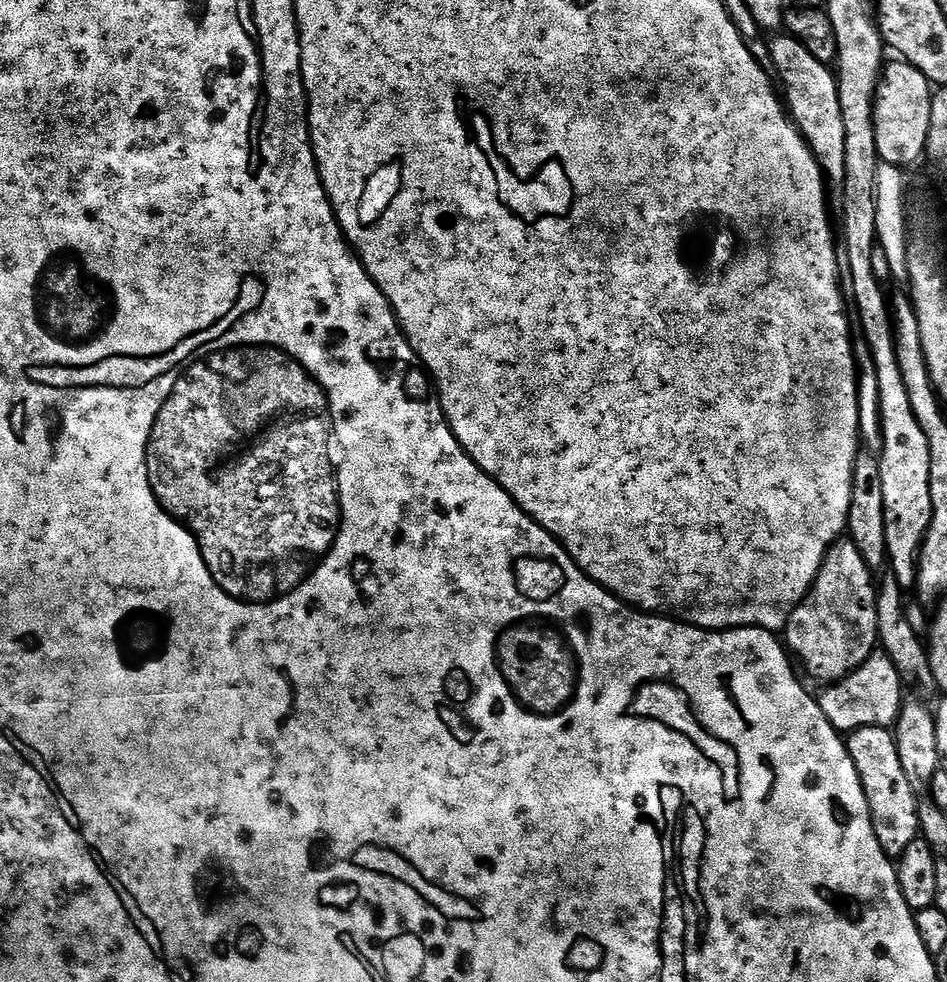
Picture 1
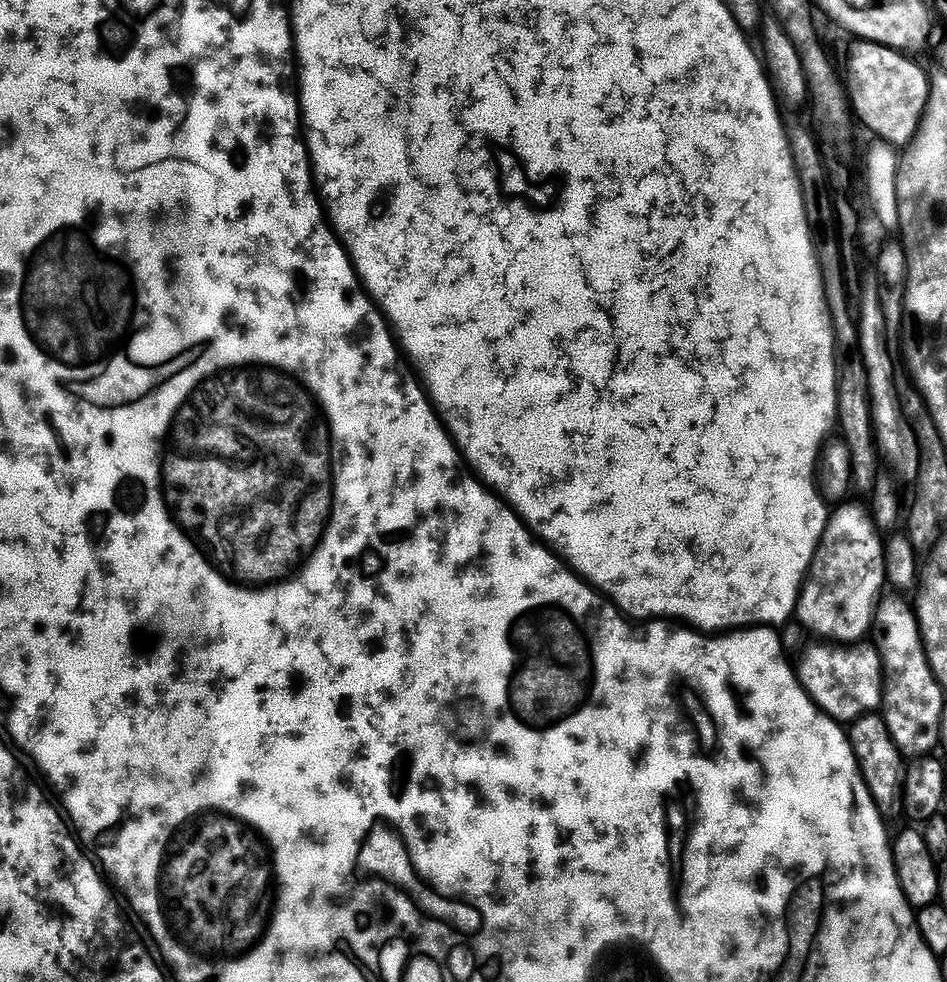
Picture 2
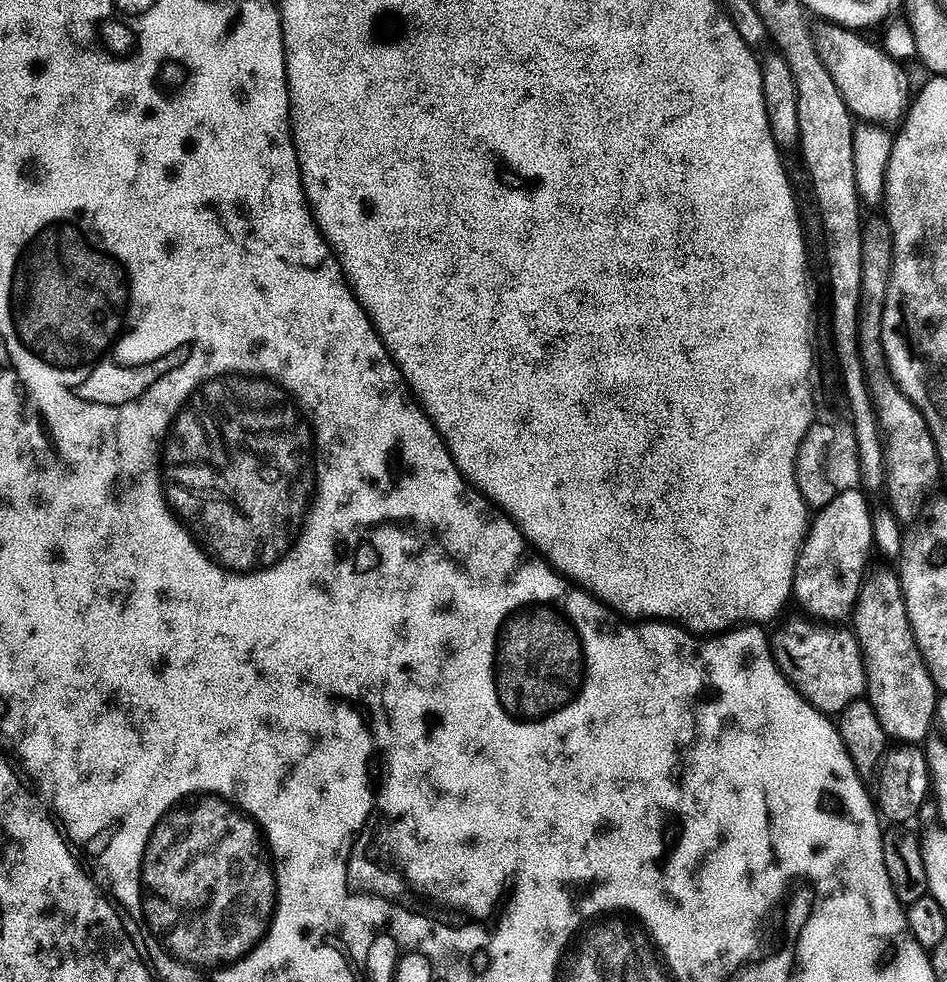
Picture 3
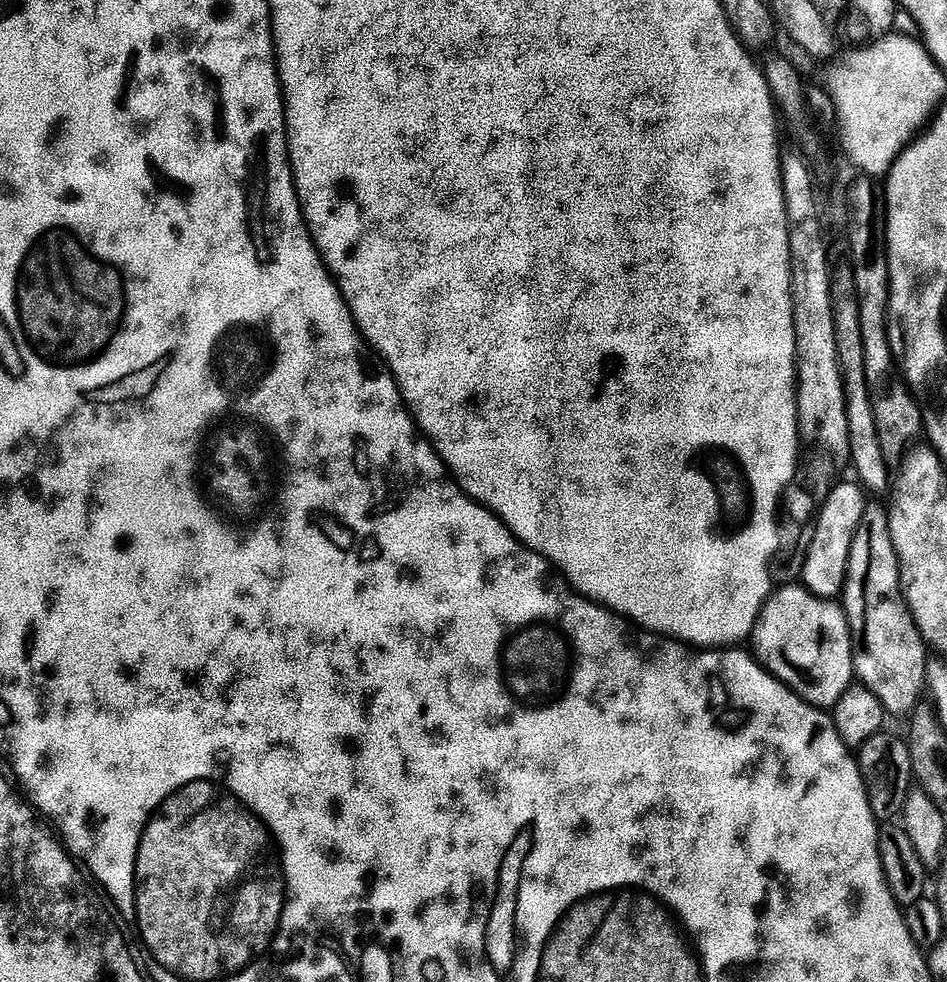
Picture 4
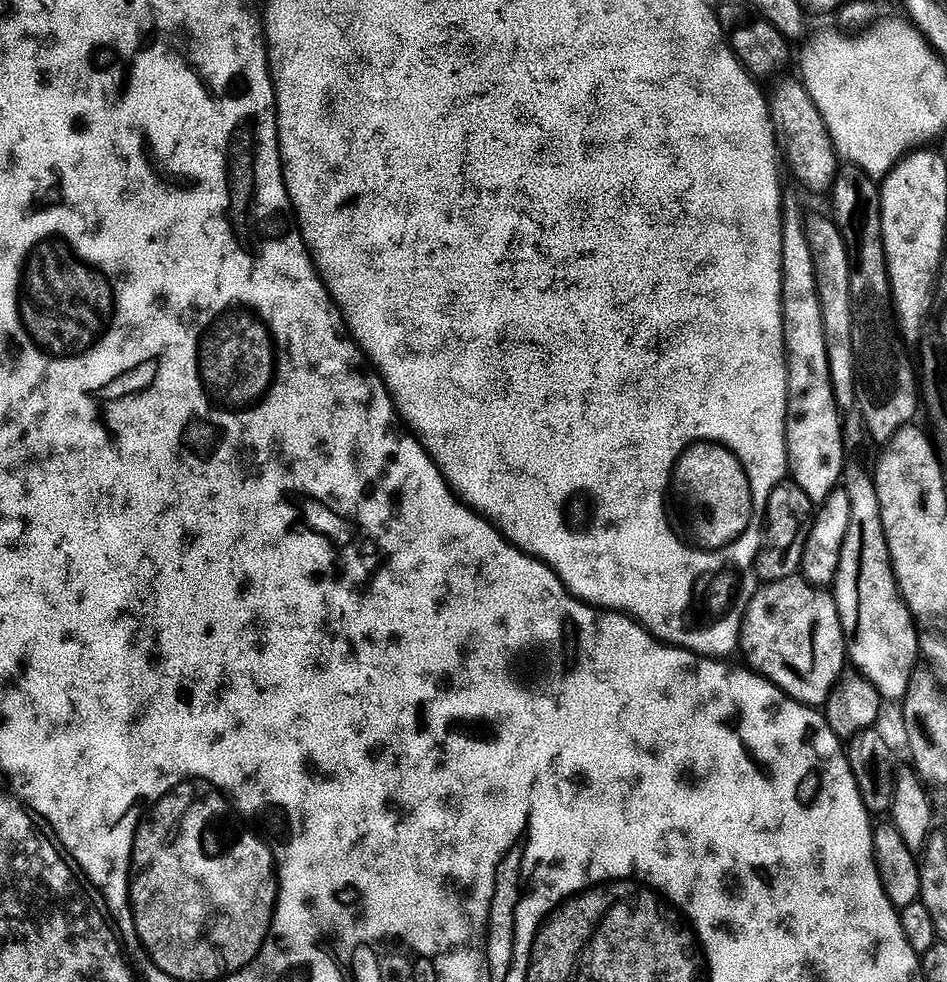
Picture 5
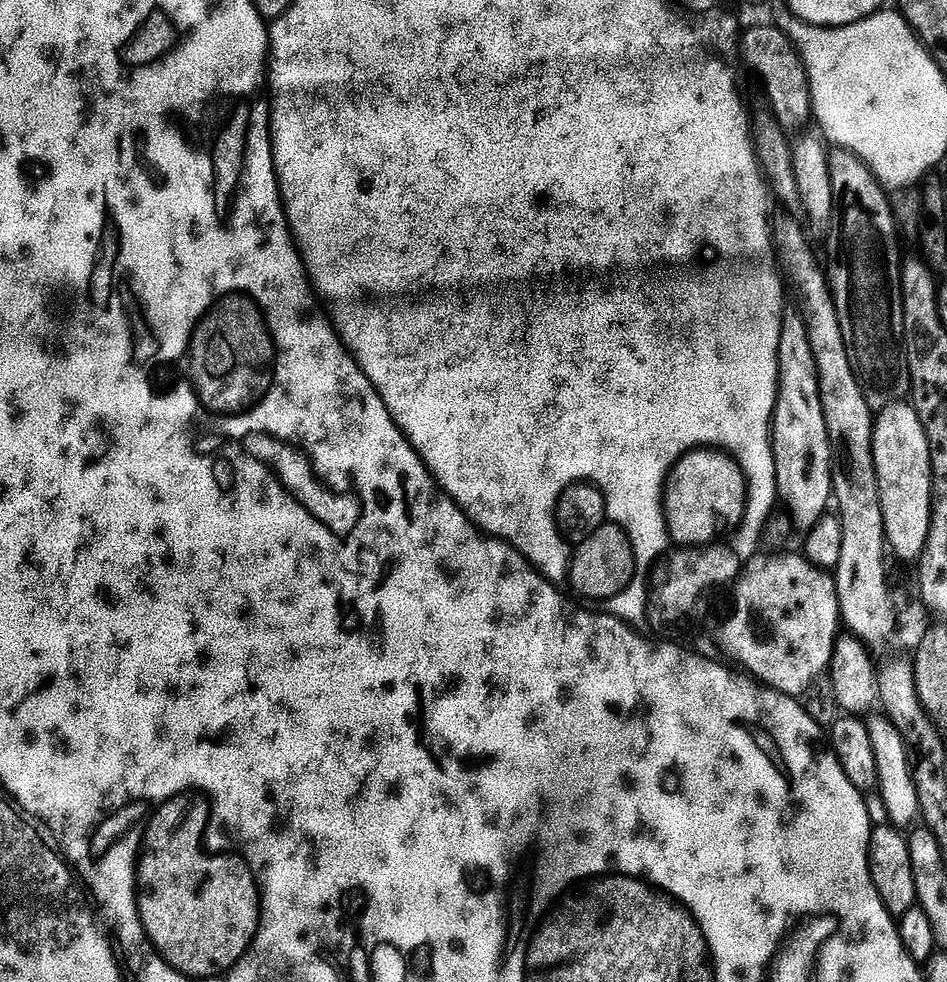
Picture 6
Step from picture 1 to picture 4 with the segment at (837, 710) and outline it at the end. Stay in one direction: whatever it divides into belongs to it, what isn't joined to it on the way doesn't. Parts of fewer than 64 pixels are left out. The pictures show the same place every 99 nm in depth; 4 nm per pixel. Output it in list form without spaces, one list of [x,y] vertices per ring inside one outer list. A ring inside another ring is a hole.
[[[799,583],[777,587],[769,596],[750,637],[750,648],[777,680],[821,710],[835,708],[842,694],[853,687],[848,616],[839,603],[823,600]]]

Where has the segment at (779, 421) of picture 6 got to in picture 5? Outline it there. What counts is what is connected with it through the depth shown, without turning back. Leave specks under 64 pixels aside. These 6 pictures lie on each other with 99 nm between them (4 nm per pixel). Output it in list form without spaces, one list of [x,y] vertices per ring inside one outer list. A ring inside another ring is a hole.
[[[796,200],[783,201],[783,340],[788,366],[788,425],[786,426],[786,450],[790,479],[802,490],[813,505],[824,503],[831,492],[841,487],[846,463],[846,445],[842,408],[836,404],[834,387],[831,385],[830,362],[826,353],[825,324],[822,322],[821,300],[817,294],[816,271],[810,244],[806,241],[804,210]]]

